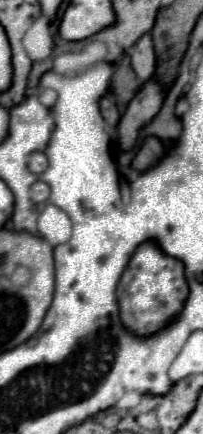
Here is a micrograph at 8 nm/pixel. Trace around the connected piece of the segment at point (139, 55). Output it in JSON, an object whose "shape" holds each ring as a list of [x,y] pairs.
{"shape":[[[144,33],[136,41],[136,45],[130,49],[130,57],[132,57],[132,67],[138,75],[138,81],[146,81],[148,77],[152,77],[152,73],[156,71],[156,51],[154,51],[150,33]]]}

